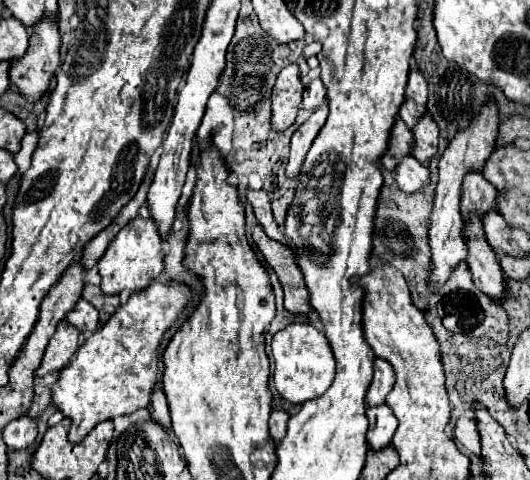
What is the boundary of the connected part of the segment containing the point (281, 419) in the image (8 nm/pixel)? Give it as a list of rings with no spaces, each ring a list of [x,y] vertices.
[[[272,411],[268,431],[270,431],[270,437],[274,439],[274,443],[280,443],[282,437],[286,435],[286,423],[288,423],[288,417],[290,417],[290,415],[284,413],[284,411]]]

